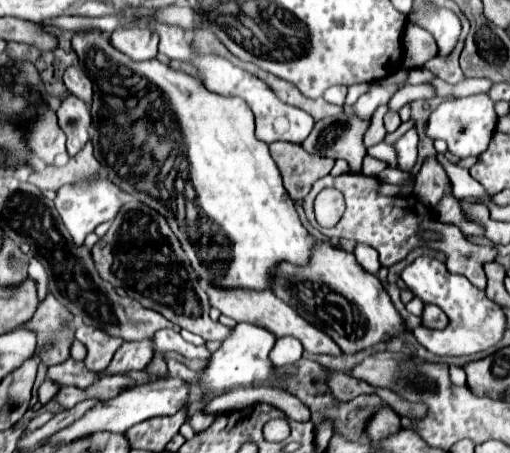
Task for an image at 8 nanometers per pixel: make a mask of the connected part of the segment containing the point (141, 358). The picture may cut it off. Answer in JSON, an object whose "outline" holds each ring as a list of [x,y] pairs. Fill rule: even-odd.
{"outline":[[[152,337],[150,339],[142,339],[142,341],[130,341],[130,343],[122,343],[120,349],[116,351],[110,367],[104,371],[106,375],[112,373],[126,373],[130,369],[138,369],[142,371],[150,359],[152,359],[154,351],[152,351]]]}

